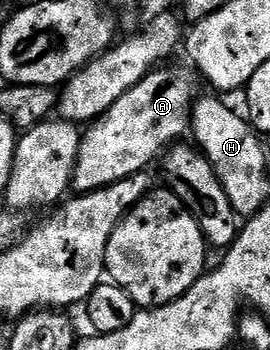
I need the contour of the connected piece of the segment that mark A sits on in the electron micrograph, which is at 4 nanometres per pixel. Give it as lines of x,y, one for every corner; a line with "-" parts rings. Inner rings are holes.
159,67
148,73
144,81
125,91
125,95
113,103
115,117
100,117
88,128
91,130
83,133
73,178
76,186
91,187
123,181
133,171
142,170
147,157
158,158
182,138
179,137
182,133
188,132
189,110
197,100
195,85
189,74
167,68
-
123,133
127,137
123,137
-
115,141
119,141
119,145

